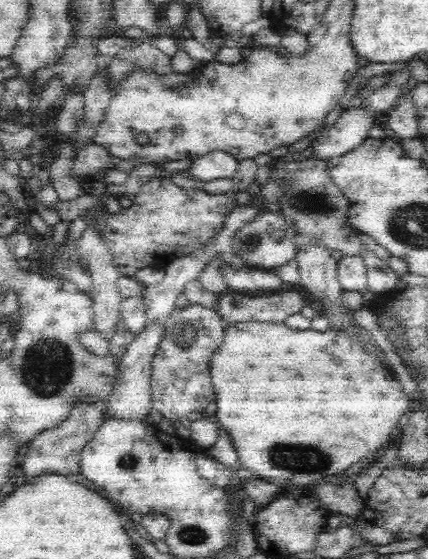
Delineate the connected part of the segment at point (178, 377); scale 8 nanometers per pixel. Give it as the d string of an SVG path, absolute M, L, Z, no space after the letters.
M200 304L186 305L184 309L174 307L172 313L164 321L164 334L158 343L158 349L154 353L151 363L151 409L158 411L162 417L166 417L170 421L178 419L178 421L185 421L192 419L194 416L204 418L216 422L216 417L204 415L208 409L208 403L214 397L214 387L210 381L210 362L212 356L218 346L224 341L224 333L226 324L220 317L216 308L207 308Z

